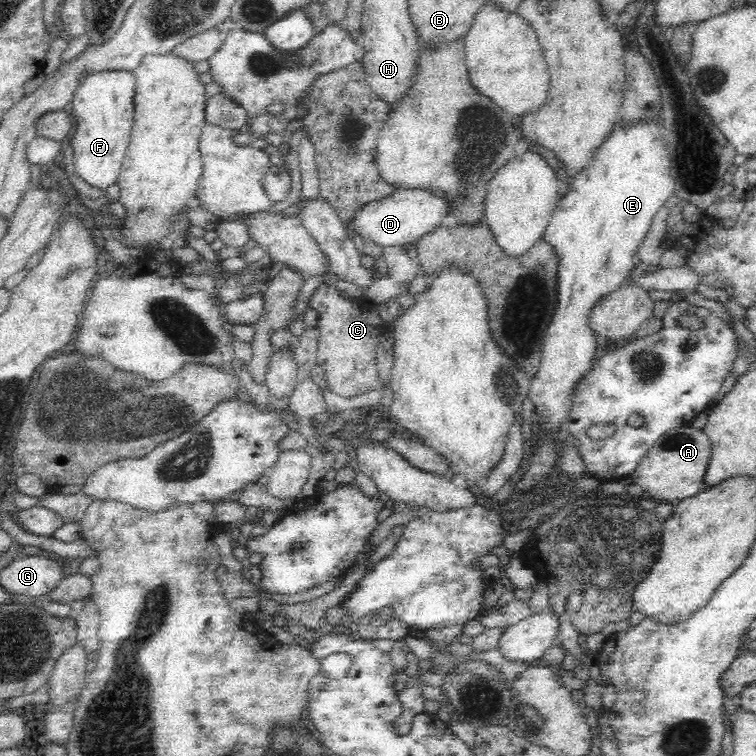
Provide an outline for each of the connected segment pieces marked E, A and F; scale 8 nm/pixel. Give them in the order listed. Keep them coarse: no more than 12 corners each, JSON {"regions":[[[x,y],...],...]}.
{"regions":[[[657,118],[617,121],[572,172],[542,237],[558,304],[530,382],[542,436],[516,491],[543,486],[587,312],[633,279],[675,182]],[[692,424],[655,442],[628,495],[660,500],[705,488],[710,437]],[[87,70],[71,96],[72,168],[118,180],[134,122],[132,71]]]}

